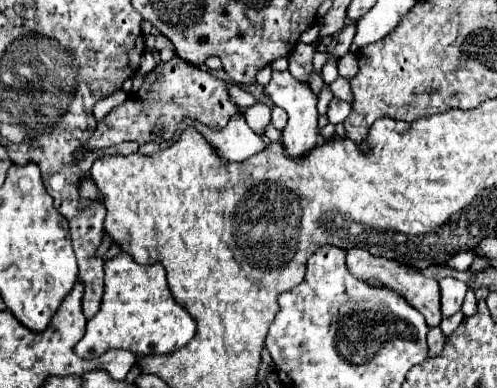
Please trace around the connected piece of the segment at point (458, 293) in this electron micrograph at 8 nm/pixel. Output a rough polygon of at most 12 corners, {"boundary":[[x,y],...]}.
{"boundary":[[449,276],[439,280],[441,314],[461,310],[467,284]]}

